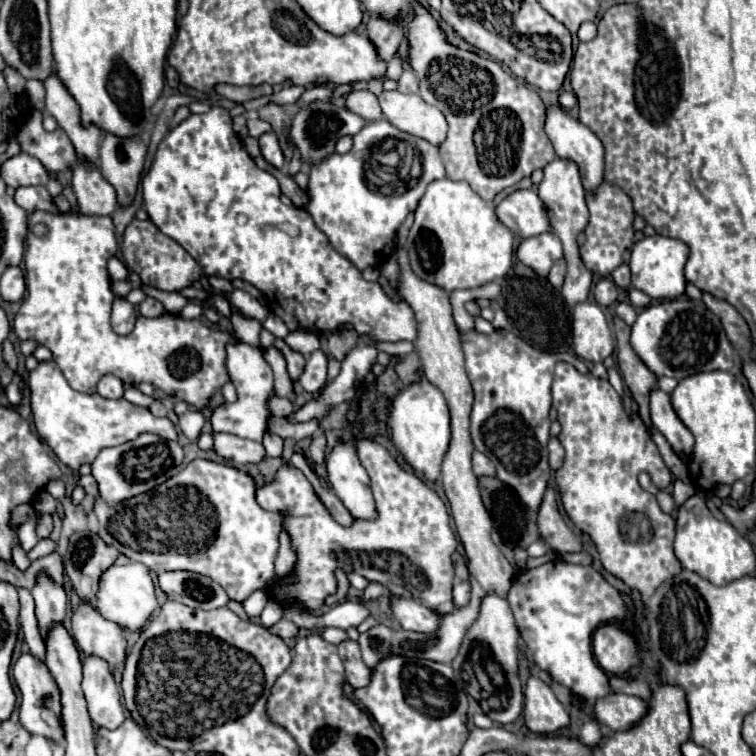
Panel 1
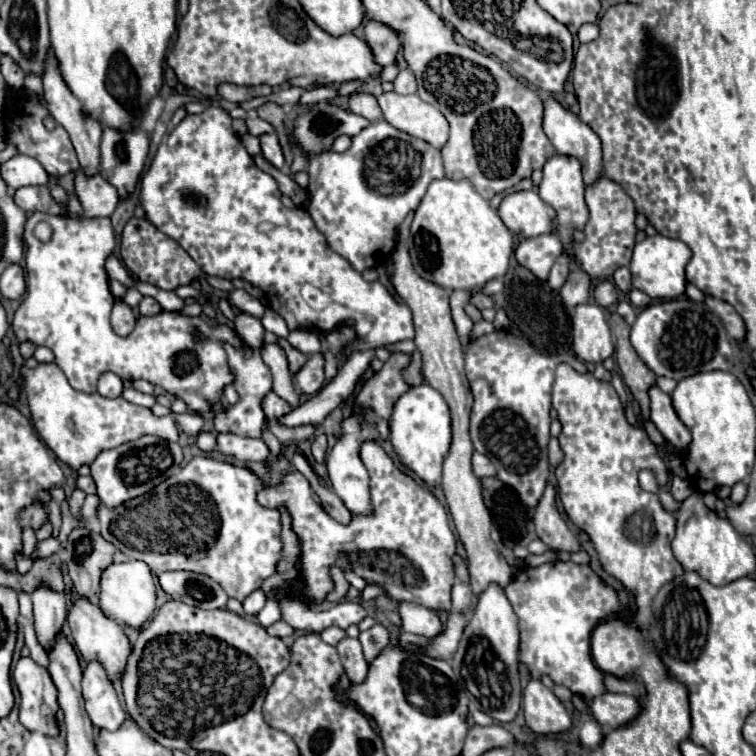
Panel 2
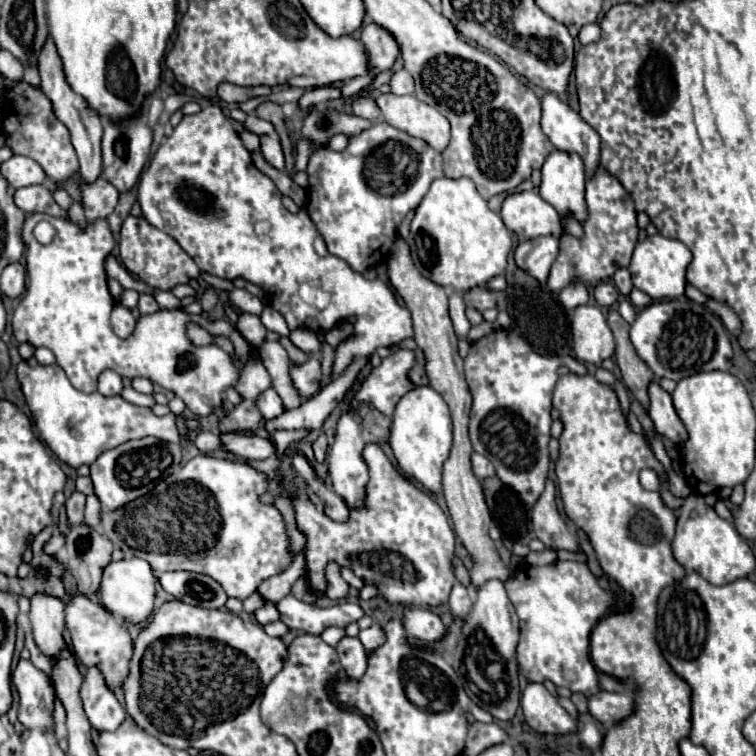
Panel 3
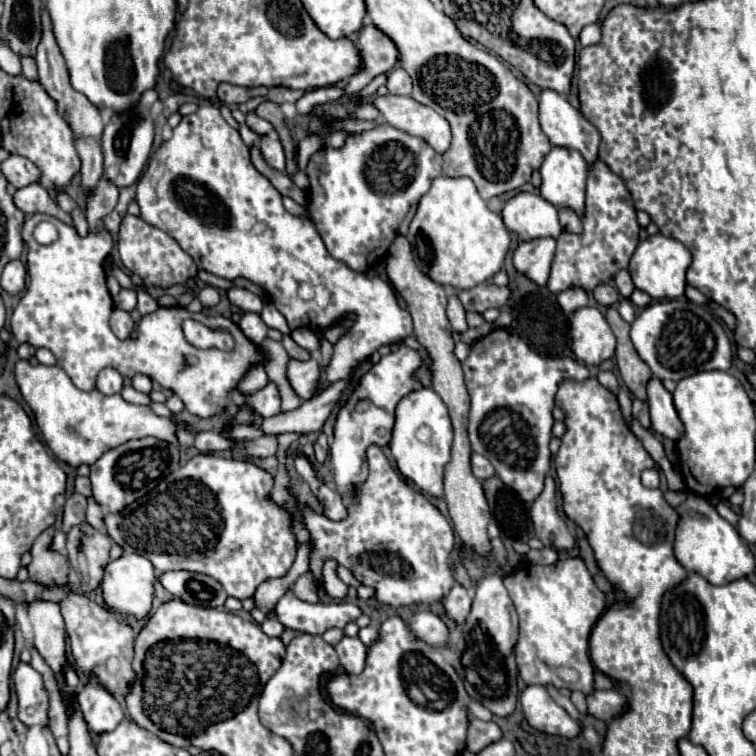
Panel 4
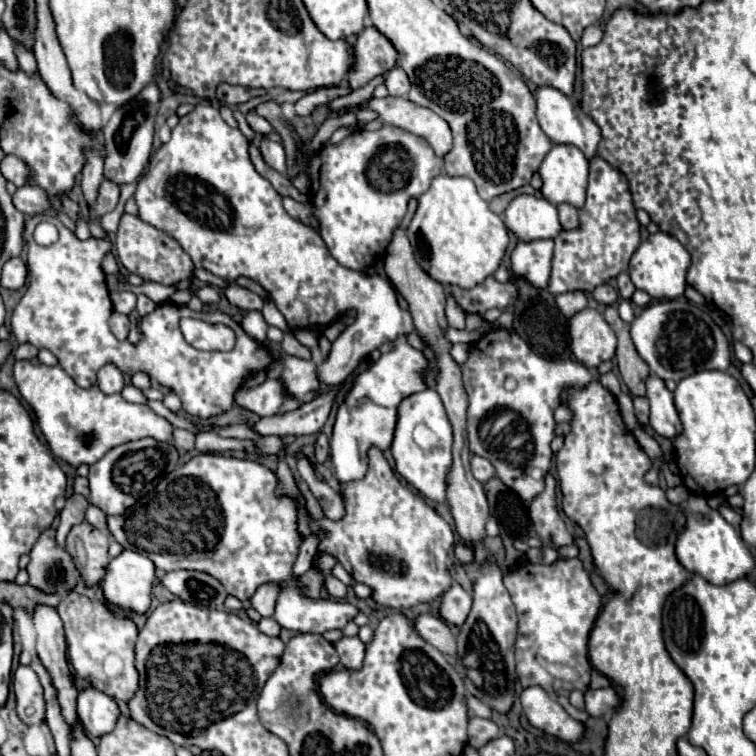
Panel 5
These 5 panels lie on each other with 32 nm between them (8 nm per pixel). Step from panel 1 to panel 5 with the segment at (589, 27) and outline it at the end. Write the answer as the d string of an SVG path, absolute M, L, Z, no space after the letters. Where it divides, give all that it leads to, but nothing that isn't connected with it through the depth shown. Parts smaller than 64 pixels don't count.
M590 26L588 30L584 30L584 38L582 38L582 44L584 48L590 48L590 46L596 46L600 40L602 40L604 32L600 26Z

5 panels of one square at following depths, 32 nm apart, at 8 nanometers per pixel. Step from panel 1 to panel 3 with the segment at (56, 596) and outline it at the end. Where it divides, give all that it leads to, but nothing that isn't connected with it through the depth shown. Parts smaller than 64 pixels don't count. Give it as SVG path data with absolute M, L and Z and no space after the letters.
M36 594L30 606L34 642L54 666L64 650L64 602L60 598Z

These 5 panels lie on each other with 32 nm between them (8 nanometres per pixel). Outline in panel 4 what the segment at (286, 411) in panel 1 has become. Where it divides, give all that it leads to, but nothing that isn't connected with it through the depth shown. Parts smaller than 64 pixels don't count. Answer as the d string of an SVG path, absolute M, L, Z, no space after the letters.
M268 382L264 388L256 390L252 394L244 394L240 390L232 390L230 398L238 406L242 406L242 404L250 406L262 418L276 416L276 414L281 412L281 398L280 394L278 394L278 386L274 382Z

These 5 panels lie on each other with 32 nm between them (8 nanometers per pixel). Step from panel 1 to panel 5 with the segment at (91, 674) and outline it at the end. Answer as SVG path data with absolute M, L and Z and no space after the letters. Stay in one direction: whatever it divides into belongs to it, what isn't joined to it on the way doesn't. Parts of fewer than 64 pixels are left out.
M88 688L78 696L78 718L84 726L86 736L92 740L110 734L116 726L116 718L120 716L120 708L114 698L106 696L100 690Z

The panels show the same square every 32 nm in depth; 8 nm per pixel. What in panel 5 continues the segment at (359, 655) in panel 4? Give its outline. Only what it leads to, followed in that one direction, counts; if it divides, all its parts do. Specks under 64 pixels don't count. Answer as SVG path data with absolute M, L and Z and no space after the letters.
M354 636L354 638L340 638L336 644L334 644L338 656L340 656L340 662L350 668L350 670L356 670L362 666L362 660L364 660L364 642Z

